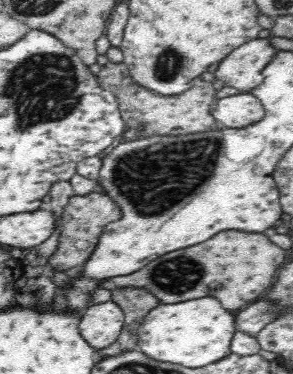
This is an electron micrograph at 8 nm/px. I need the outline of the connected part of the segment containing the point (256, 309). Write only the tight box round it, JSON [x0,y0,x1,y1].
[235,300,276,337]

